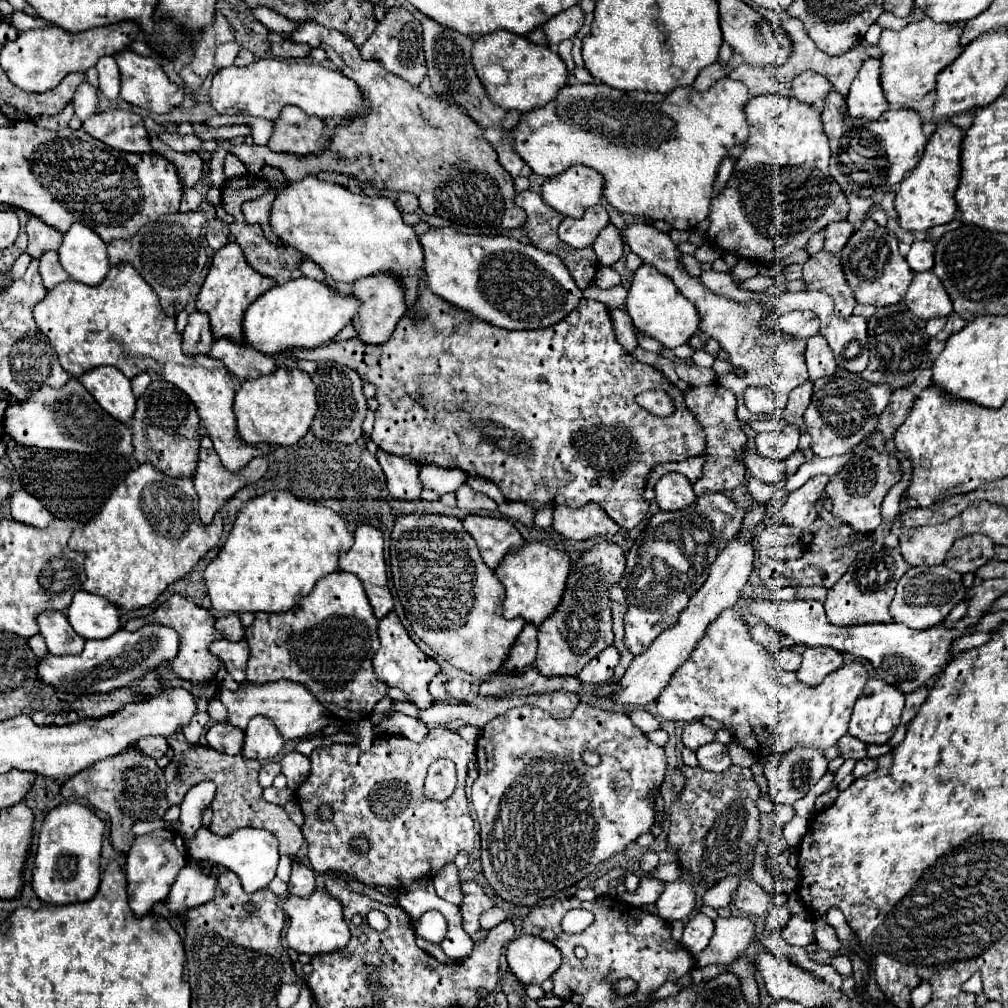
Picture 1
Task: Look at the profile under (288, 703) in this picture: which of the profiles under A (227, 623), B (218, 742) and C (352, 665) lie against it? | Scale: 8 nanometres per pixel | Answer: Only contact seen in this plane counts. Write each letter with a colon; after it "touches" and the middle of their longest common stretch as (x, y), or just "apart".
A: apart
B: touches (235, 726)
C: touches (296, 683)

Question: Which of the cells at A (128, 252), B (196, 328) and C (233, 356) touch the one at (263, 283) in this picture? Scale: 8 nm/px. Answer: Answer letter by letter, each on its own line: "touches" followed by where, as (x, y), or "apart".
A: touches (205, 274)
B: touches (209, 321)
C: touches (231, 339)

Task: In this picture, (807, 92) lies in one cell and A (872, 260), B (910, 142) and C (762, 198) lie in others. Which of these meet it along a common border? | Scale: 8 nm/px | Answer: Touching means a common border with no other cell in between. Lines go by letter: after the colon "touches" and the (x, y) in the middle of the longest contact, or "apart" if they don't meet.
A: apart
B: touches (826, 96)
C: touches (804, 102)

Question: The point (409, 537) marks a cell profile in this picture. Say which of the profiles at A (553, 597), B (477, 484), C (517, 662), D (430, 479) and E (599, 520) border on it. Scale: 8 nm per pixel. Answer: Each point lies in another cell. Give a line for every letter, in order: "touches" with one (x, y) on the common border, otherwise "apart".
A: touches (504, 598)
B: apart
C: touches (513, 645)
D: apart
E: apart

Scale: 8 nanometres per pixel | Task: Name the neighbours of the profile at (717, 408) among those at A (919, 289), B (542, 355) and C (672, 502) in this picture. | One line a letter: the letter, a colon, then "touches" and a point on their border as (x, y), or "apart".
A: apart
B: touches (696, 421)
C: touches (694, 490)

